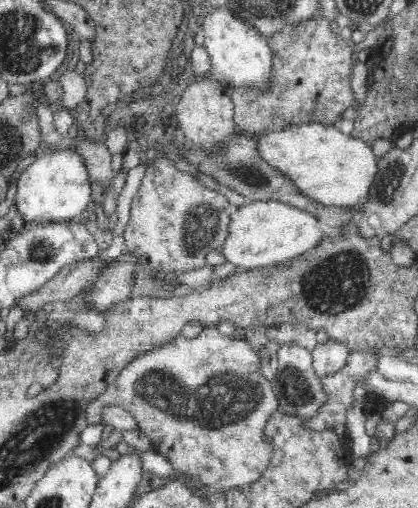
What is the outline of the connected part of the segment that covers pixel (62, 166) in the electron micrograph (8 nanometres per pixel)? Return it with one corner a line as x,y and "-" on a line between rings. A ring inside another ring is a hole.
64,145
50,155
38,157
19,176
16,183
17,213
26,223
60,223
84,216
90,201
90,175
78,152

